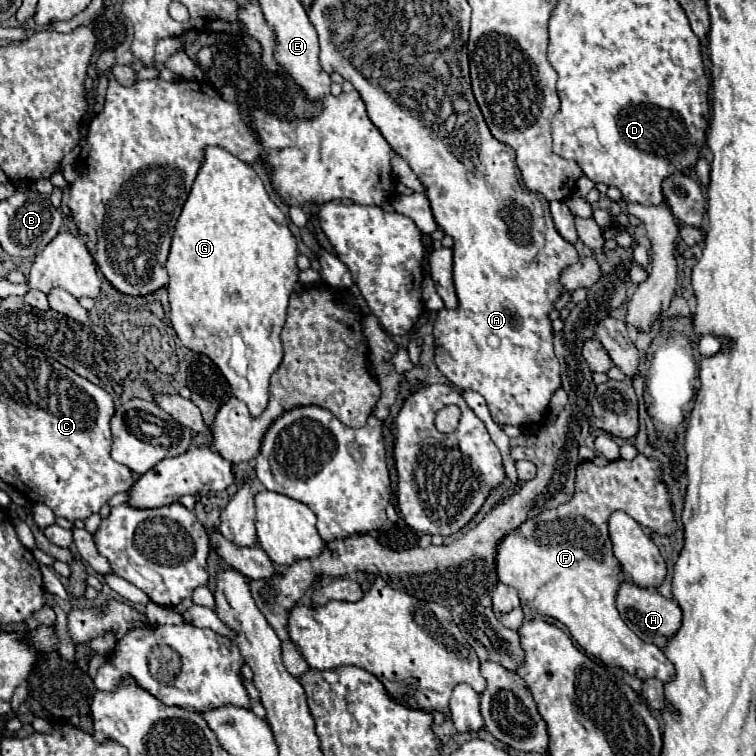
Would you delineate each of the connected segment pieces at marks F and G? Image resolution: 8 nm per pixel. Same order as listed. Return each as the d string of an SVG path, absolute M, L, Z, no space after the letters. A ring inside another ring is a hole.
M638 455L632 461L610 461L606 467L598 467L592 461L580 463L570 503L544 511L538 519L526 521L518 531L502 539L496 559L498 579L516 587L520 599L532 611L566 625L578 645L604 665L622 667L642 681L656 677L662 683L670 683L676 675L674 665L656 645L644 643L630 631L616 609L616 593L626 577L612 553L608 535L608 519L614 511L628 513L640 527L650 527L658 535L676 531L672 501L656 459Z
M206 147L192 191L176 221L166 261L166 271L170 275L170 321L188 349L208 355L218 365L234 397L248 405L252 417L258 417L266 409L268 381L282 361L280 331L286 321L290 293L300 273L296 257L298 245L288 229L288 219L266 193L254 167L222 147Z

